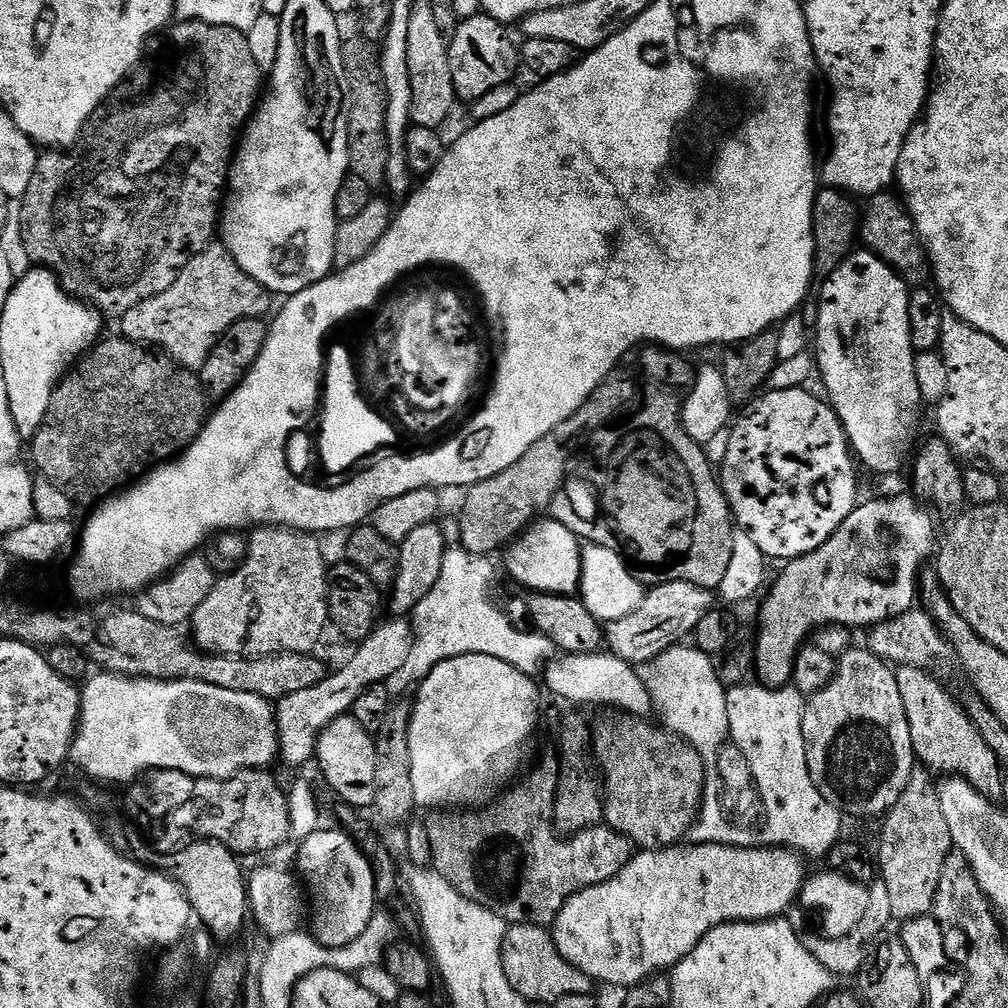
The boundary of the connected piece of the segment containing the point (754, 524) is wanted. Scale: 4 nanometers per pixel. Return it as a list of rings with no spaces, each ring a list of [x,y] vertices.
[[[807,387],[796,389],[765,391],[763,394],[757,395],[743,409],[744,417],[740,421],[735,421],[734,427],[731,429],[732,438],[728,442],[728,449],[724,452],[724,469],[719,469],[718,479],[720,487],[724,490],[724,496],[728,500],[728,505],[732,507],[732,515],[735,523],[741,529],[744,529],[752,536],[754,542],[758,544],[765,556],[779,562],[787,562],[796,560],[800,556],[807,556],[809,552],[816,552],[824,543],[836,533],[842,526],[842,522],[846,522],[849,514],[855,510],[858,497],[856,497],[856,468],[857,461],[854,459],[854,453],[849,443],[847,432],[844,429],[843,422],[840,421],[839,414],[827,399],[819,400],[814,393],[808,392]]]

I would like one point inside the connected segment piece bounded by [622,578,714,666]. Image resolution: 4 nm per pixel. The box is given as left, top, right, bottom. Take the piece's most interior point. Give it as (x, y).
(666, 619)

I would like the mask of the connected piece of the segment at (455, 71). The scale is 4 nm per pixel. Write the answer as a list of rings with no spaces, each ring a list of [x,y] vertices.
[[[483,15],[466,16],[459,21],[456,31],[451,34],[448,40],[448,57],[450,58],[450,74],[454,82],[454,90],[461,101],[471,102],[482,98],[486,90],[494,86],[502,86],[509,83],[518,68],[520,68],[519,45],[515,44],[511,36],[508,35],[509,29],[499,22],[488,22],[484,28]]]

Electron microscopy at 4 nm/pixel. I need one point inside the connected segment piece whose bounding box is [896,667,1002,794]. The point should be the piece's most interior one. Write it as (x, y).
(944, 736)

